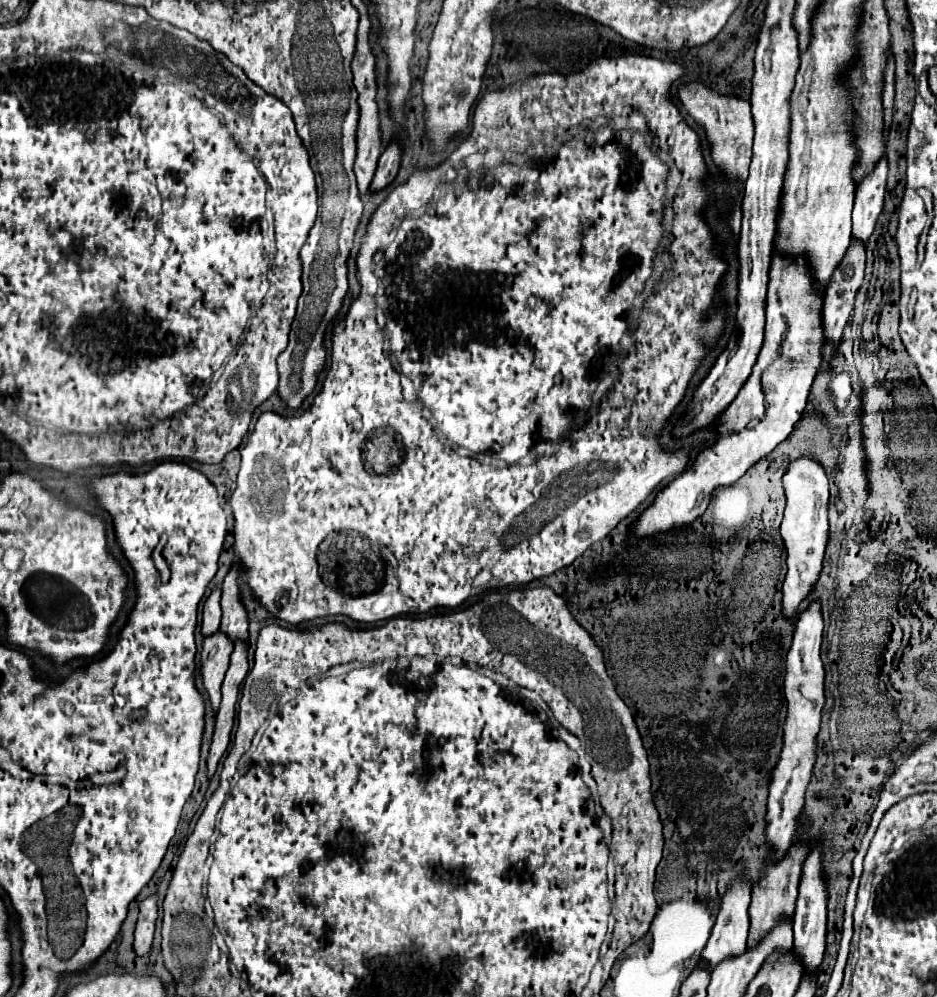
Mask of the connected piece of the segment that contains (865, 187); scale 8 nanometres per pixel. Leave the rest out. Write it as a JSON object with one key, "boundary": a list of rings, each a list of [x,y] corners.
{"boundary":[[[881,158],[867,178],[857,186],[855,208],[853,208],[853,232],[851,238],[867,244],[875,230],[877,216],[883,210],[883,196],[887,184],[887,160]]]}

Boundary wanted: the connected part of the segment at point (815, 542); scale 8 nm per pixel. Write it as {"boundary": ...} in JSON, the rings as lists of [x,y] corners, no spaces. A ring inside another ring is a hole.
{"boundary":[[[797,458],[791,462],[787,474],[783,476],[783,488],[787,496],[785,518],[781,522],[781,536],[787,548],[787,578],[783,582],[781,614],[787,620],[795,620],[799,614],[799,604],[813,592],[823,568],[823,554],[827,546],[827,502],[829,486],[825,470],[813,458]]]}

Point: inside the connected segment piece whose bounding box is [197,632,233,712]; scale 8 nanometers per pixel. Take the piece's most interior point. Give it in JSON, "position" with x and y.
{"position":[216,650]}

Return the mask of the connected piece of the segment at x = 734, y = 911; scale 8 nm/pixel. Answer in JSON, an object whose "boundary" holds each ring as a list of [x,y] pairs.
{"boundary":[[[739,876],[731,890],[723,896],[721,910],[707,940],[707,946],[701,952],[701,960],[705,960],[707,970],[715,970],[725,958],[741,956],[745,952],[747,942],[747,908],[751,902],[751,884]]]}

